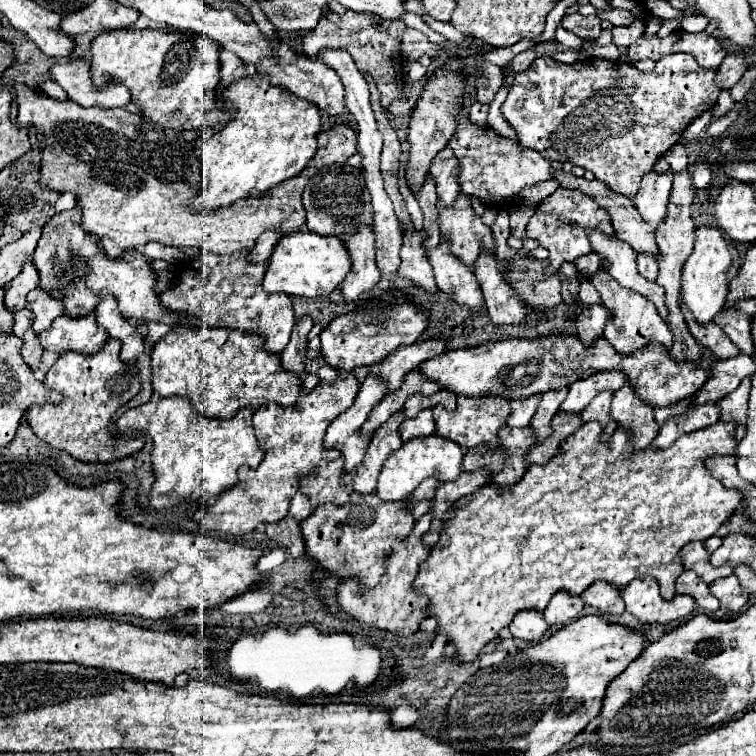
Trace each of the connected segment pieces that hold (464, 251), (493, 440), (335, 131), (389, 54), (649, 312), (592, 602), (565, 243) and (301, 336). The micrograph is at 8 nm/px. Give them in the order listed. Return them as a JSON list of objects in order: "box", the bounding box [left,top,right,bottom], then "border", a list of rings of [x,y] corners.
[{"box":[438,192,494,266],"border":[[[460,192],[450,206],[438,204],[438,212],[442,236],[450,240],[452,254],[456,254],[466,266],[474,266],[480,246],[494,252],[492,230],[472,210],[470,198],[464,192]]]},{"box":[434,396,512,448],"border":[[[458,396],[458,406],[454,412],[446,412],[442,404],[438,404],[434,408],[434,420],[436,420],[436,434],[454,440],[460,446],[466,448],[474,448],[480,444],[488,444],[492,448],[498,446],[498,430],[506,424],[506,418],[512,414],[510,410],[510,400],[500,398],[500,396],[476,396],[476,398],[468,398],[468,396]]]},{"box":[312,124,356,166],"border":[[[338,124],[318,134],[318,152],[312,164],[324,166],[334,162],[346,162],[354,152],[356,152],[356,132],[346,124]]]},{"box":[302,10,406,108],"border":[[[348,10],[342,16],[340,24],[332,24],[326,20],[326,16],[322,16],[318,26],[302,38],[302,52],[308,58],[318,58],[318,52],[322,48],[346,50],[356,60],[358,70],[362,74],[370,74],[374,78],[374,82],[378,84],[378,90],[382,94],[382,106],[388,108],[404,86],[404,60],[400,54],[400,36],[404,30],[406,30],[406,24],[402,20],[382,22],[380,26],[374,26],[370,14]]]},{"box":[590,268,672,354],"border":[[[600,268],[598,272],[592,274],[590,282],[594,284],[594,288],[600,292],[602,304],[608,308],[610,316],[608,316],[608,324],[604,328],[606,340],[616,348],[616,352],[620,354],[630,354],[638,348],[644,348],[644,344],[650,344],[652,340],[664,344],[668,350],[672,348],[672,334],[670,328],[666,324],[666,320],[656,312],[656,308],[638,292],[622,288],[608,272],[606,268]]]},{"box":[582,580,624,616],"border":[[[596,580],[592,586],[588,586],[586,592],[582,594],[582,600],[602,614],[608,612],[610,606],[612,606],[612,616],[620,616],[624,612],[624,600],[620,588],[604,580]]]},{"box":[526,188,616,276],"border":[[[558,188],[556,192],[552,192],[548,198],[544,198],[538,204],[534,216],[530,218],[530,222],[526,226],[526,236],[530,240],[536,240],[542,248],[548,250],[548,266],[544,266],[544,270],[542,270],[546,276],[556,274],[564,262],[576,264],[576,260],[580,256],[594,252],[592,244],[588,240],[588,234],[586,234],[588,228],[600,230],[610,238],[616,236],[608,212],[604,212],[594,200],[590,200],[586,194],[582,194],[578,190]]]},{"box":[280,316,314,374],"border":[[[306,316],[306,318],[302,318],[302,320],[294,326],[292,336],[290,336],[290,342],[288,342],[288,346],[284,348],[284,352],[280,354],[284,370],[292,370],[292,372],[296,372],[296,374],[304,374],[304,354],[306,354],[306,344],[308,344],[306,336],[308,336],[312,324],[314,324],[314,322]]]}]

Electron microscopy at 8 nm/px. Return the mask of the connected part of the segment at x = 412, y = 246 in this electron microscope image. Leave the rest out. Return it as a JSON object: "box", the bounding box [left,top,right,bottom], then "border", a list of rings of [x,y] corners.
{"box":[398,230,436,292],"border":[[[406,230],[404,232],[404,244],[400,248],[402,264],[398,268],[398,274],[406,276],[414,284],[418,284],[418,286],[434,292],[436,290],[436,282],[434,282],[432,266],[426,260],[424,238],[426,238],[424,230],[412,230],[412,232]]]}

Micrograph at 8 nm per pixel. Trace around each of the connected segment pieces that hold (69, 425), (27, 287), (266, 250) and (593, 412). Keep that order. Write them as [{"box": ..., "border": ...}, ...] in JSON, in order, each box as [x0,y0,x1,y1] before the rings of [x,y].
[{"box":[26,338,140,462],"border":[[[108,338],[100,352],[80,354],[64,352],[48,370],[44,384],[64,394],[58,406],[36,406],[26,412],[26,420],[34,434],[50,446],[68,452],[84,462],[110,462],[114,460],[114,438],[108,432],[112,414],[140,392],[140,376],[136,364],[120,360],[118,338]]]},{"box":[6,260,40,310],"border":[[[32,260],[24,262],[22,272],[10,282],[10,286],[6,288],[6,308],[8,310],[22,310],[26,306],[26,296],[30,290],[34,290],[40,282],[38,270],[32,264]]]},{"box":[250,228,284,262],"border":[[[276,228],[276,230],[268,230],[268,232],[264,232],[264,234],[258,238],[256,246],[252,248],[250,258],[252,258],[254,262],[268,262],[270,256],[272,256],[274,244],[276,244],[282,236],[284,236],[284,234],[282,234],[278,228]]]},{"box":[582,392,616,436],"border":[[[600,392],[596,396],[596,400],[592,400],[582,412],[582,420],[588,422],[588,420],[598,420],[602,422],[602,428],[604,428],[604,436],[610,436],[614,430],[616,430],[616,420],[612,420],[610,416],[610,402],[612,402],[612,394],[614,392]]]}]

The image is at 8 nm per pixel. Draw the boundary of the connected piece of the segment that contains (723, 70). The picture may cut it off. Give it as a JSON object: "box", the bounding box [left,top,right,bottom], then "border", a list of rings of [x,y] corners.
{"box":[716,54,752,90],"border":[[[730,54],[730,56],[726,56],[724,62],[718,68],[716,82],[720,84],[722,90],[732,88],[742,78],[742,74],[750,68],[750,64],[752,64],[750,56],[744,56],[744,54],[738,54],[738,56]]]}

